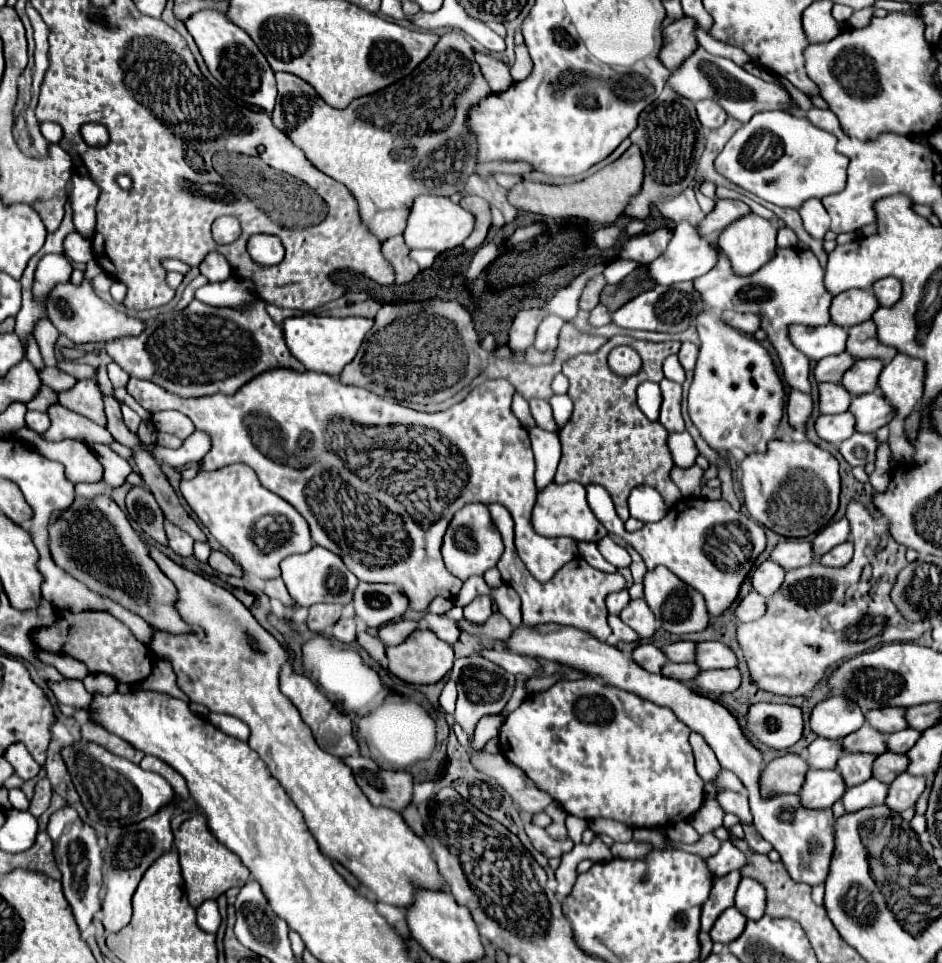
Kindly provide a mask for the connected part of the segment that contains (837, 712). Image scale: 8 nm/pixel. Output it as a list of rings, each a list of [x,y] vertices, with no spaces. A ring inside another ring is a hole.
[[[844,695],[828,697],[818,703],[810,715],[810,727],[826,739],[842,739],[864,725],[864,713]]]

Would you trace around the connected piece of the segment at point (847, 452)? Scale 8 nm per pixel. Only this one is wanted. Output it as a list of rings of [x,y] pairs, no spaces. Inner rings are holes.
[[[854,433],[850,439],[842,441],[840,453],[842,457],[852,465],[862,465],[866,467],[868,463],[876,461],[876,449],[878,449],[878,437],[876,435],[864,435],[864,433]]]

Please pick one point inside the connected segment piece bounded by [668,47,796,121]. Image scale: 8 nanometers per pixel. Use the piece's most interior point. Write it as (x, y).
(742, 95)

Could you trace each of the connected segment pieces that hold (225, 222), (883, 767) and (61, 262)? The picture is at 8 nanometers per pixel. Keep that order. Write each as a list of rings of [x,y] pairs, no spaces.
[[[220,217],[214,225],[212,225],[212,233],[214,233],[214,241],[224,245],[224,243],[232,243],[240,237],[240,223],[236,217]]]
[[[886,751],[882,755],[878,755],[878,759],[874,761],[874,777],[882,779],[884,783],[892,783],[900,773],[904,773],[908,769],[908,755],[906,753],[892,753]]]
[[[56,253],[44,255],[34,273],[34,287],[32,287],[34,299],[44,303],[56,285],[70,281],[70,275],[72,275],[72,263],[64,255]]]

